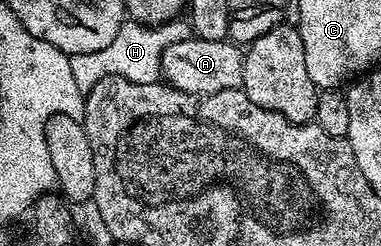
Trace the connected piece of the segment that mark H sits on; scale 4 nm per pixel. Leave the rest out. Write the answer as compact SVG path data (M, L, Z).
M131 18L125 19L123 26L118 30L118 34L114 34L114 39L103 48L103 50L94 50L94 54L74 54L68 58L70 62L70 71L74 74L74 82L78 82L78 90L87 94L91 88L98 86L98 82L102 82L102 78L107 76L117 76L118 78L126 78L130 82L138 82L139 84L154 84L161 79L162 73L160 63L162 62L162 54L174 42L182 42L183 40L193 39L194 33L191 23L187 19L177 18L170 20L166 24L158 24L155 26L145 26Z

